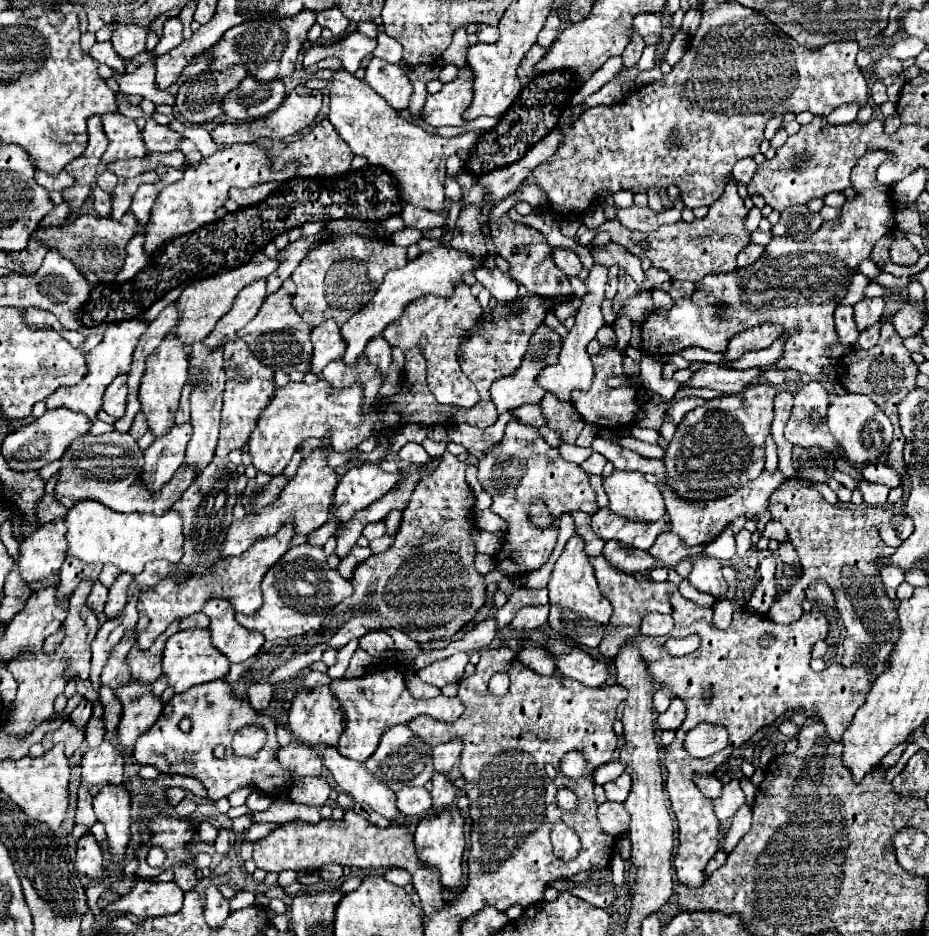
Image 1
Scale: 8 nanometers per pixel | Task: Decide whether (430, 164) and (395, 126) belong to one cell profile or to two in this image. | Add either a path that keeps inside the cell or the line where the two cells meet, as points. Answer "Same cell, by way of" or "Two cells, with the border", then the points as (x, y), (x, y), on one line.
Same cell, by way of (430, 165)

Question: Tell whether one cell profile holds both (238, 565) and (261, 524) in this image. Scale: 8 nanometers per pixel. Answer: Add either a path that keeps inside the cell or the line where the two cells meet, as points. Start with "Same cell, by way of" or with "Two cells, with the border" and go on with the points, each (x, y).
Two cells, with the border (224, 557), (240, 556), (257, 540), (277, 534), (288, 521), (293, 521), (296, 533)

